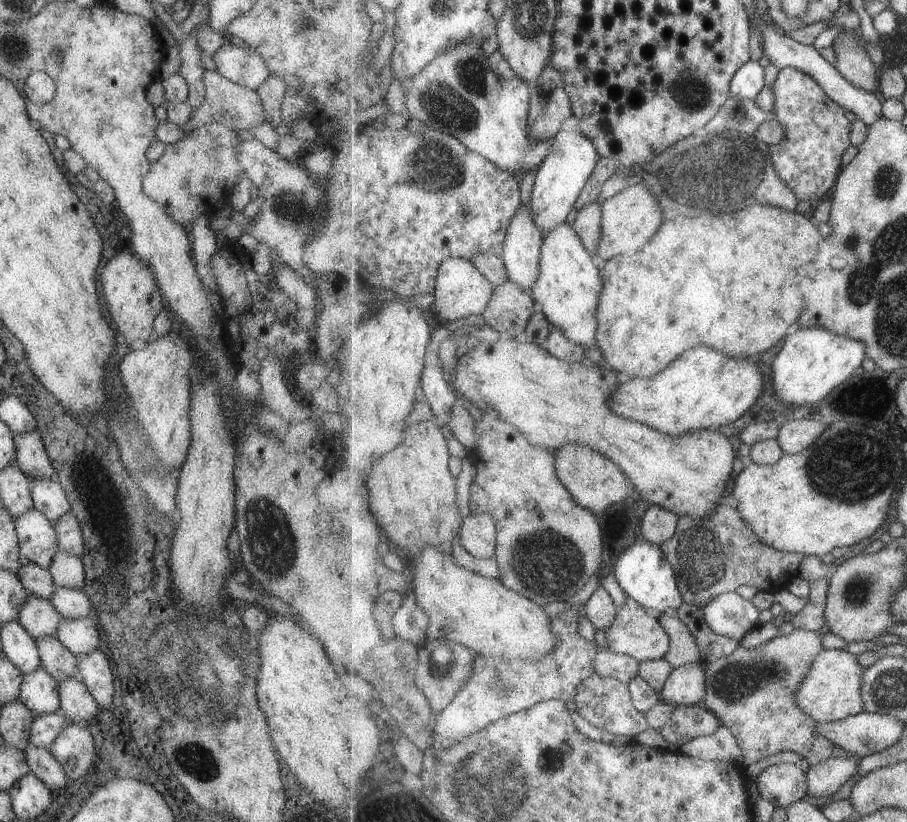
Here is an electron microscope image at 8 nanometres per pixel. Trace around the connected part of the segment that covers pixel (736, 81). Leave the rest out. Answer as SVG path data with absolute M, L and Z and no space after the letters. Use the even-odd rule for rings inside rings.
M759 61L744 64L734 76L730 86L730 96L738 100L756 100L765 88L765 68Z

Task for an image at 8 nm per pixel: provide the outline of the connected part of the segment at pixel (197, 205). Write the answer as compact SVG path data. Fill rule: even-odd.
M211 123L187 132L173 144L165 145L164 152L150 162L150 170L143 177L145 196L155 200L179 224L213 214L219 204L229 204L231 188L244 172L236 151L243 137L233 129Z

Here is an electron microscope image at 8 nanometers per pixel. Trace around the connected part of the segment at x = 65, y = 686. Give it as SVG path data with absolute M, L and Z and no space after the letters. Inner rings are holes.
M68 678L57 683L60 709L69 723L88 724L98 714L98 704L80 680Z

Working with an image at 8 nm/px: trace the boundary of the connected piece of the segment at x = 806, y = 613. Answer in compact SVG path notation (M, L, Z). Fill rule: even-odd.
M830 576L810 583L812 591L807 604L792 618L791 623L795 628L807 629L820 632L827 625L826 604L828 599L828 588Z

